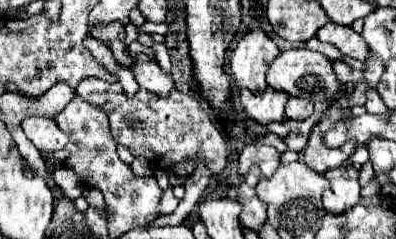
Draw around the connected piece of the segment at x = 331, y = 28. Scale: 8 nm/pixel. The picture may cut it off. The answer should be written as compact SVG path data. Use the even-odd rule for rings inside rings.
M328 22L326 26L322 26L318 30L316 36L320 42L334 44L342 54L346 54L350 58L364 62L368 56L368 48L366 48L364 38L360 34L356 34L350 26L338 26L334 22Z

